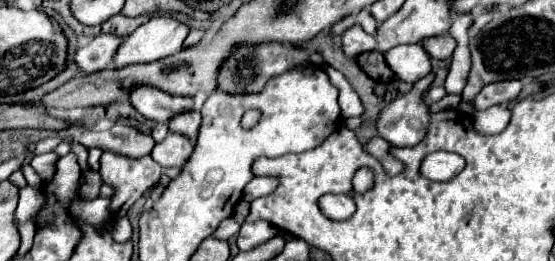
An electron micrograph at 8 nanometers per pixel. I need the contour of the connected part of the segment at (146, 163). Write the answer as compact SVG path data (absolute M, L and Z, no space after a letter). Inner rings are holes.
M103 152L99 162L99 174L103 182L115 188L115 196L111 198L113 216L125 216L129 206L137 202L143 192L151 190L161 176L161 166L153 162L151 156L141 156L141 160L133 160L129 156Z

